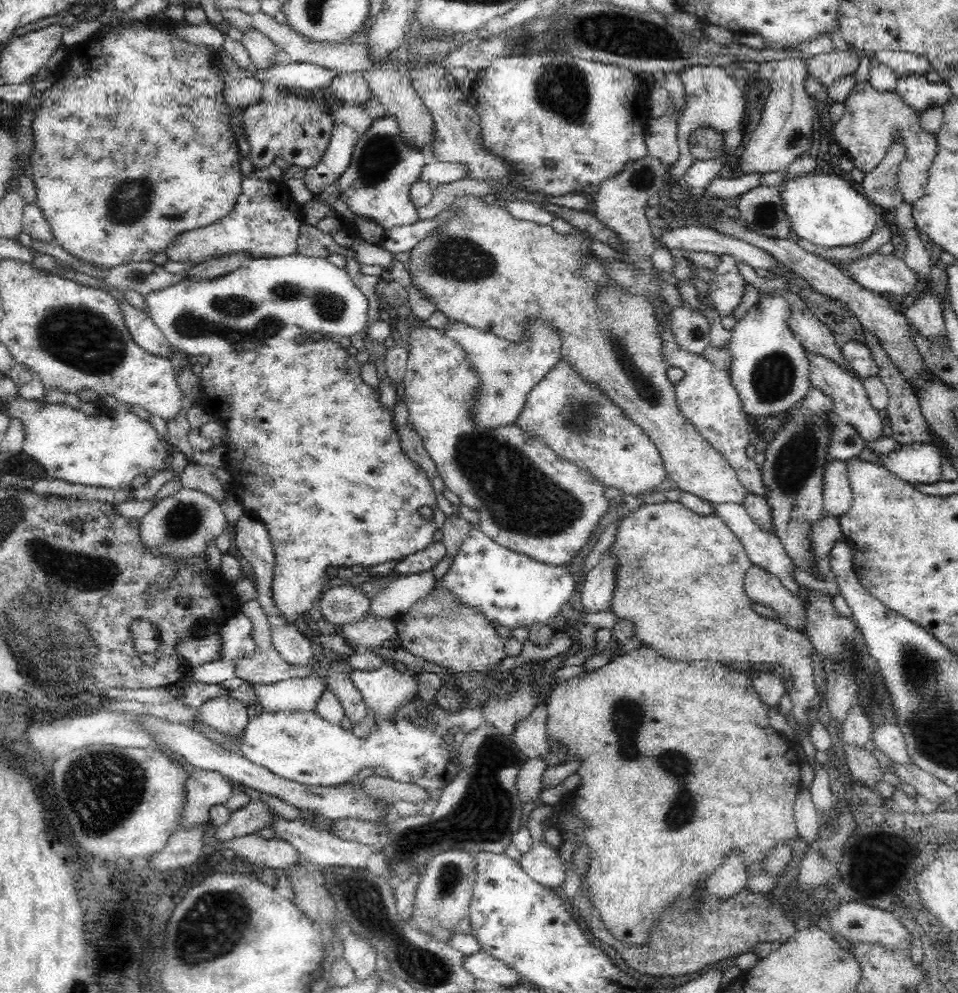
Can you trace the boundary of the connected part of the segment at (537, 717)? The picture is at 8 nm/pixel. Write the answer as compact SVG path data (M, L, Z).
M536 705L533 712L520 724L516 724L513 741L528 759L541 758L548 752L546 734L546 706Z

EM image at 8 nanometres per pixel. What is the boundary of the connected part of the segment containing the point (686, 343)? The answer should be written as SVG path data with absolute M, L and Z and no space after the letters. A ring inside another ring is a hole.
M684 301L683 306L670 308L670 329L681 349L700 357L709 346L710 325Z

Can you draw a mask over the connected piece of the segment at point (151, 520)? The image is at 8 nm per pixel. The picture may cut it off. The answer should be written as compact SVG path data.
M182 489L173 498L156 504L139 520L139 541L152 557L170 559L172 565L188 569L195 559L208 557L208 546L229 526L222 508L216 501L198 491Z

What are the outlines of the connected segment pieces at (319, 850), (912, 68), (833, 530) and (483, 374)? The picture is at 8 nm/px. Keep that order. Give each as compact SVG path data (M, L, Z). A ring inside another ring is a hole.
M272 811L269 816L266 828L272 830L273 836L282 840L286 840L294 845L294 848L308 860L308 862L316 867L327 866L352 866L356 868L366 867L366 859L377 848L374 846L364 846L363 844L354 844L353 842L346 842L332 836L329 831L312 829L304 826L301 817L295 820L287 820L282 815Z
M890 49L873 51L876 63L887 64L896 72L898 79L906 74L920 74L929 72L929 64L923 56L916 56L910 52L896 52Z
M824 514L822 520L812 526L810 533L812 533L814 549L816 549L817 558L819 558L819 570L815 572L820 574L822 580L832 580L833 575L828 563L829 552L832 544L843 540L837 517Z
M450 317L439 331L455 342L464 353L467 369L477 376L478 390L469 398L469 418L474 426L486 431L514 424L527 394L552 367L562 359L562 335L558 329L544 323L540 317L528 317L521 326L521 337L516 341L500 338L492 332L482 331L472 325Z

